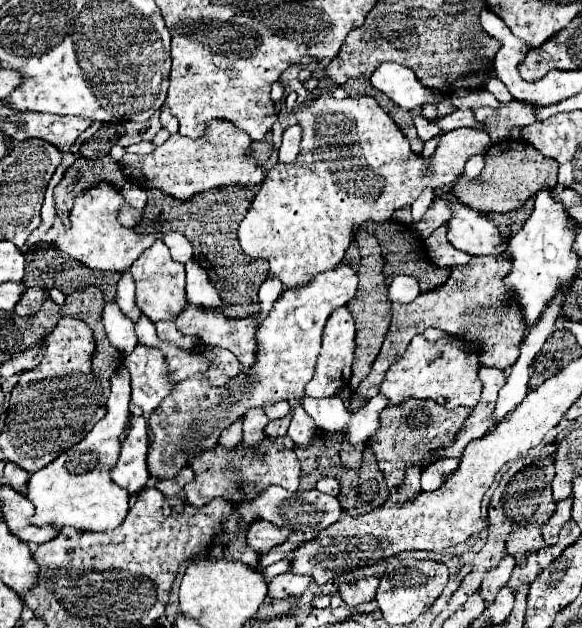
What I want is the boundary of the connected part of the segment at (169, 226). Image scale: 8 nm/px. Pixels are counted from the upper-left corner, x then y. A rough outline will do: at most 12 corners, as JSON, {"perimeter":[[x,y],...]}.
{"perimeter":[[150,189],[160,233],[180,231],[226,303],[252,303],[268,263],[244,255],[250,203],[222,189],[178,201]]}

